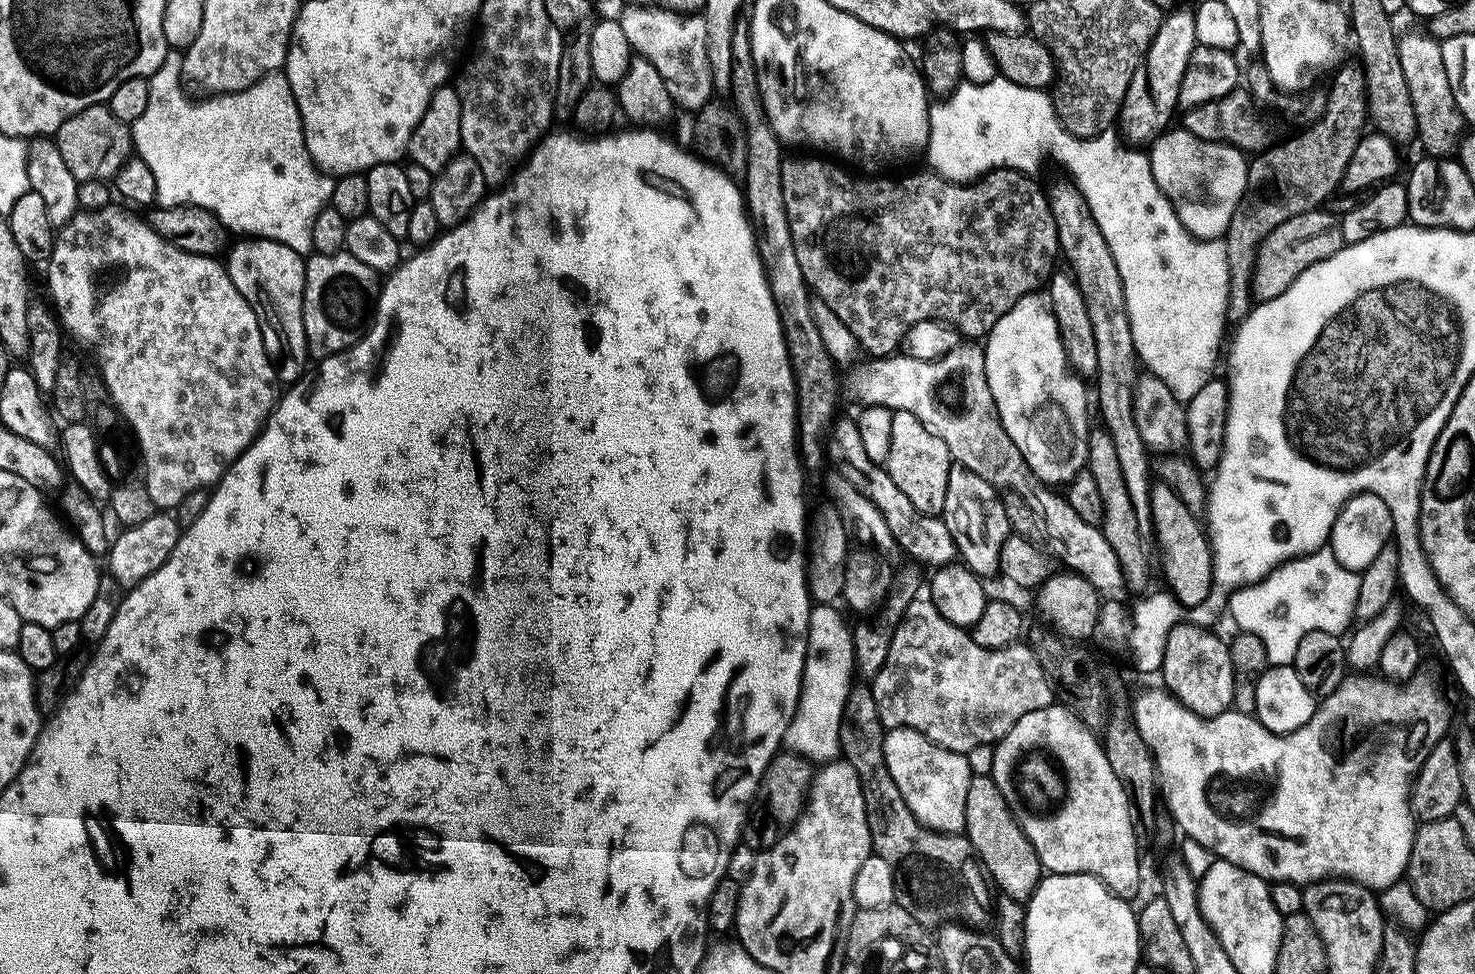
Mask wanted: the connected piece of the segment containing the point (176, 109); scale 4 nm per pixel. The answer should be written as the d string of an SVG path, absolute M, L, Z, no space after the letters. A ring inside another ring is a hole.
M170 50L166 58L163 59L162 66L148 78L150 95L145 113L130 126L135 153L139 156L139 159L146 162L146 166L150 166L150 171L154 173L156 198L159 207L167 210L170 206L192 204L195 208L205 208L206 211L212 212L219 218L225 229L232 231L233 228L234 231L240 232L236 234L247 234L252 238L282 242L282 246L290 246L290 250L294 250L302 257L307 257L312 252L310 230L314 226L314 218L331 201L336 182L329 173L322 172L316 167L311 154L306 150L306 138L304 137L304 127L300 121L300 111L296 105L294 94L290 90L287 75L280 72L269 72L257 84L251 84L249 88L243 88L241 92L214 94L206 97L208 99L196 103L188 98L182 88L182 82L184 83L183 53L178 50Z

